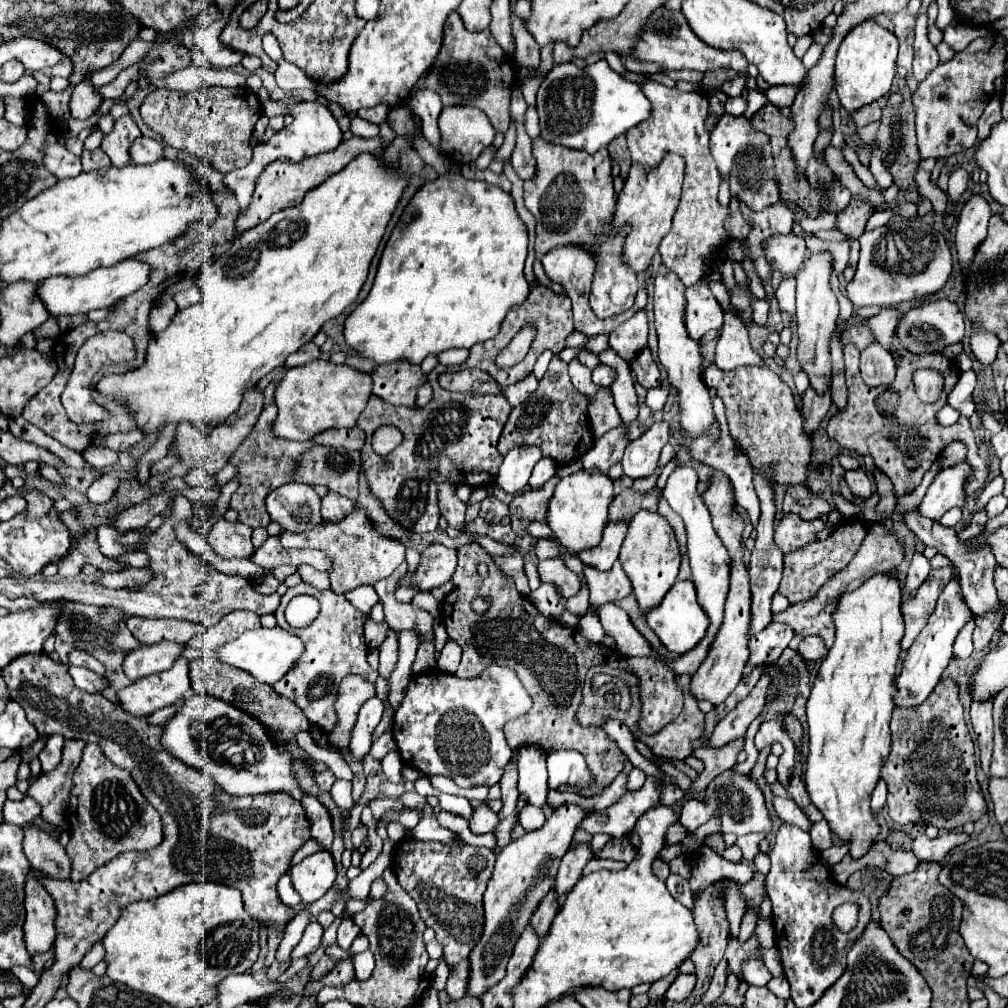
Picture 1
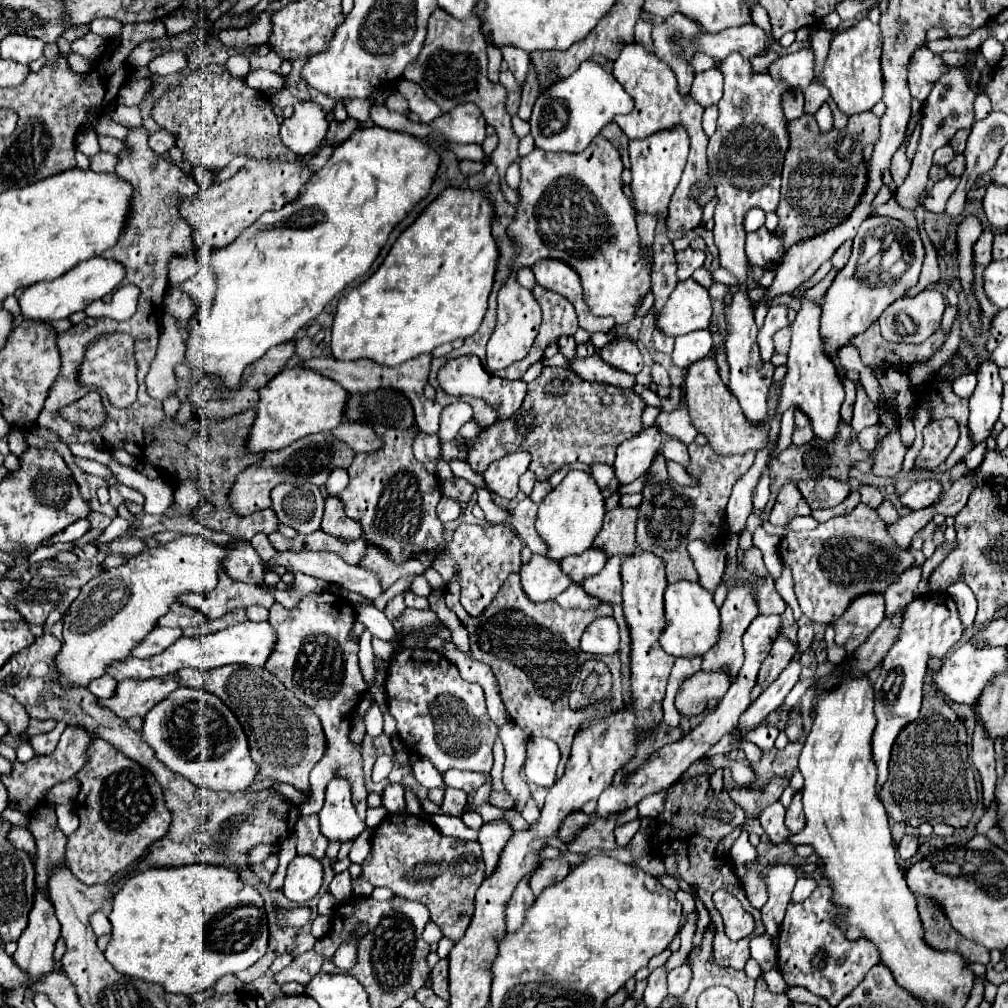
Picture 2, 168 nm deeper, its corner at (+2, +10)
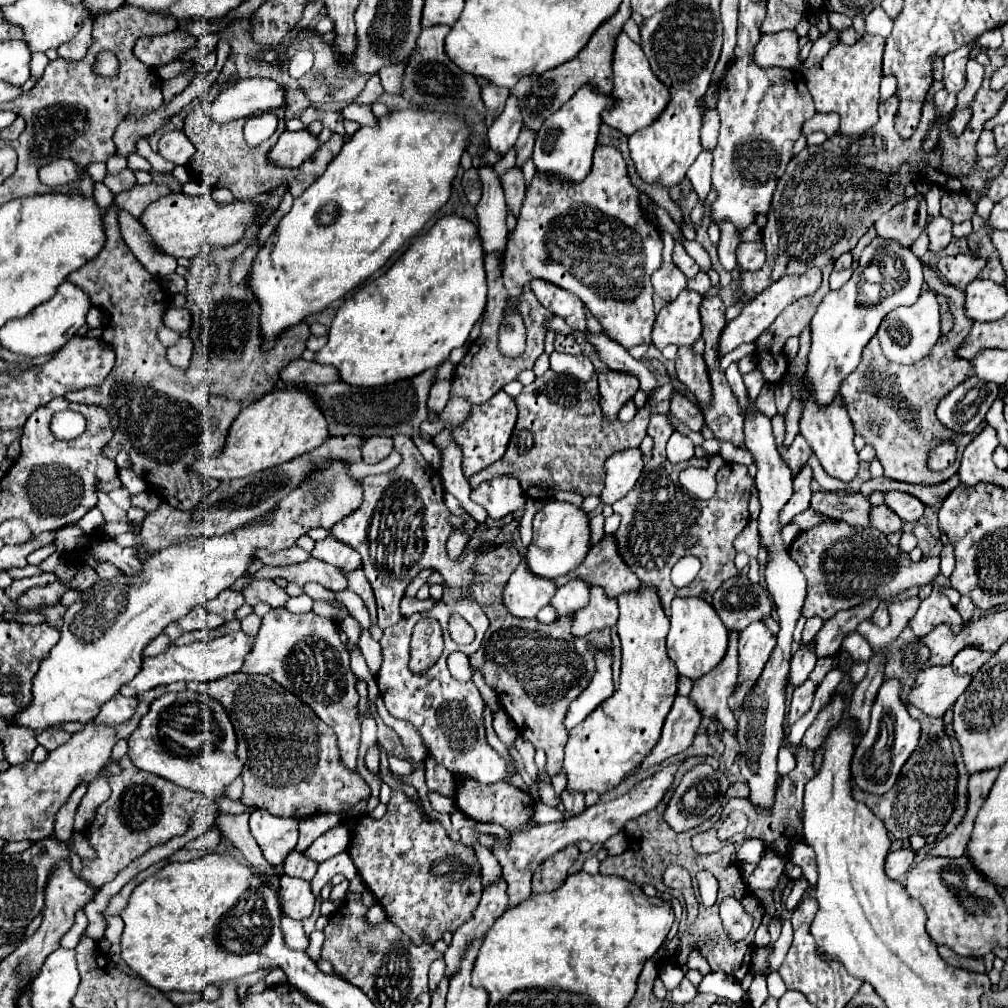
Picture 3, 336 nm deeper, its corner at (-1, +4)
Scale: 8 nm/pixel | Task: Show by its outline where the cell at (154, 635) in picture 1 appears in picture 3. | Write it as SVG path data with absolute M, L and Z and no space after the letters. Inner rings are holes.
M197 606L187 614L187 618L181 618L177 624L181 630L187 630L187 632L203 630L207 626L207 610L203 606Z

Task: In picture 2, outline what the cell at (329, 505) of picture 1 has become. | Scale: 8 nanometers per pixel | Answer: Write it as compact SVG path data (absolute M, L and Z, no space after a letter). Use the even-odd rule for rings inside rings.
M334 496L326 498L326 510L324 510L324 520L322 520L322 530L326 534L332 534L340 540L358 540L360 538L360 526L354 520L348 520L340 508L340 500Z

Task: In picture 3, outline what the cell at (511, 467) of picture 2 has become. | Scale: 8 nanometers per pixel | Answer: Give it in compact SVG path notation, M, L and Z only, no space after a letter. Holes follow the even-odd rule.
M499 476L491 482L483 482L471 492L471 500L487 510L491 518L503 518L525 506L527 496L519 486L519 480L511 476Z

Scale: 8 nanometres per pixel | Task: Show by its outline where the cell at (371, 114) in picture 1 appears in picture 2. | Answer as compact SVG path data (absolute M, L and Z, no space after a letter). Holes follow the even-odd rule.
M350 98L350 100L344 100L344 106L346 106L346 112L350 118L364 124L368 120L368 110L370 110L372 102L368 98Z

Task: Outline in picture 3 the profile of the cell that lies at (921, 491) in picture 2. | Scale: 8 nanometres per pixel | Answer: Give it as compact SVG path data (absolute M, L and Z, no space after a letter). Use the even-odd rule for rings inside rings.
M887 492L885 504L905 522L917 522L925 512L923 502L919 502L915 496L905 492Z

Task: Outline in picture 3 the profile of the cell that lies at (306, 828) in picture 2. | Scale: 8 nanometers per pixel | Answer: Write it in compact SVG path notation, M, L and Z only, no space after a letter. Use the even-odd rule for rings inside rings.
M293 850L289 856L287 856L287 864L285 864L285 874L287 876L297 876L297 878L303 878L303 880L311 880L317 872L317 862L311 862L303 852L299 850Z

